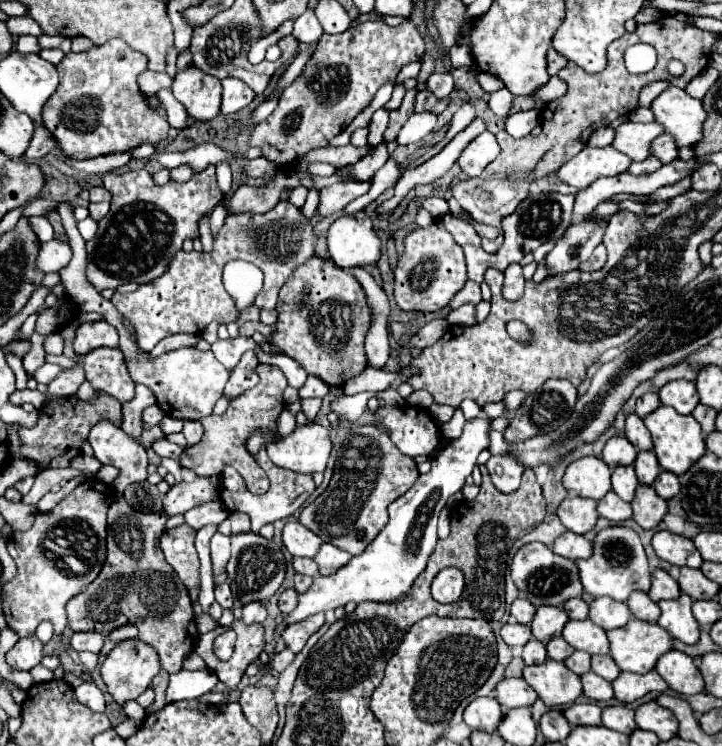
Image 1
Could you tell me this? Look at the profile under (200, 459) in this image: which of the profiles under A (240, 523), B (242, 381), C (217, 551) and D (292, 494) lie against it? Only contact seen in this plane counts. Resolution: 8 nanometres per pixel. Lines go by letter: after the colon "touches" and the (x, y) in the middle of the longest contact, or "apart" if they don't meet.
A: apart
B: touches (251, 387)
C: apart
D: touches (244, 480)

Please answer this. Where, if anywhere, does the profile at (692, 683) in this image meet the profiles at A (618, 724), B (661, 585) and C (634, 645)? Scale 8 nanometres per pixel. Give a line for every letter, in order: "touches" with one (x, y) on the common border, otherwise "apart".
A: apart
B: apart
C: touches (660, 657)

